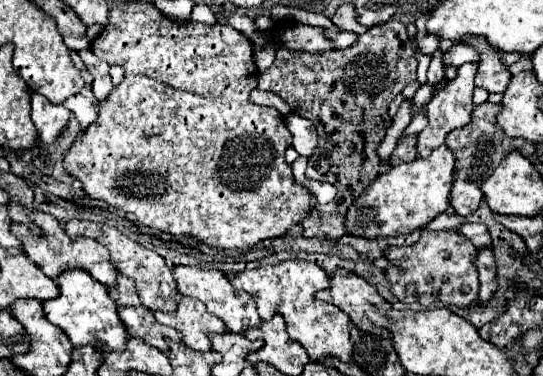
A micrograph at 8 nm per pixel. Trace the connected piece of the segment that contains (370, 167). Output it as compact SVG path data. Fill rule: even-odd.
M386 21L382 25L374 25L364 35L360 35L358 43L348 49L338 49L322 55L310 55L310 53L290 53L288 49L278 49L276 59L270 69L262 71L258 75L258 89L272 91L280 95L290 107L292 113L310 119L318 129L318 147L314 155L308 161L306 175L316 181L328 181L338 189L338 195L328 205L318 205L316 221L314 223L314 211L302 221L304 237L342 237L346 233L344 219L348 207L354 203L360 193L364 193L374 179L380 175L382 161L378 157L378 147L392 125L392 119L388 117L388 105L390 101L408 85L416 81L416 59L412 51L412 43L406 37L406 25L400 21Z

